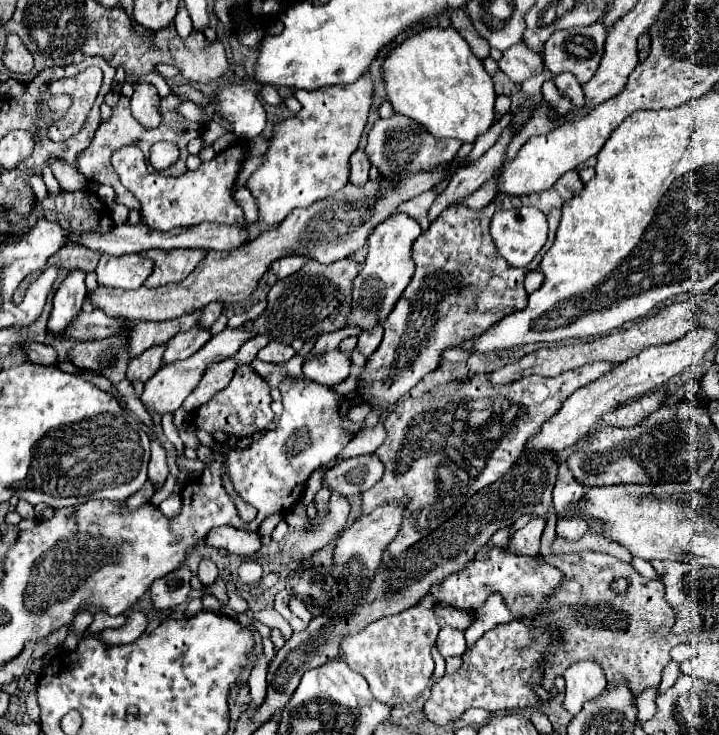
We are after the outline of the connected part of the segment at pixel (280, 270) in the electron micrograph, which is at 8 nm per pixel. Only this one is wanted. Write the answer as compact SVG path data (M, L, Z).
M288 255L284 259L276 259L276 263L272 263L272 271L278 277L288 277L292 273L296 273L302 265L304 265L304 257L302 255Z

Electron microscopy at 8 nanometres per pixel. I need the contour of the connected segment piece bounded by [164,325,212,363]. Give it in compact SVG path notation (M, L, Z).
M194 325L190 331L184 331L180 335L174 335L164 351L164 363L172 363L178 359L188 359L190 355L196 353L196 349L200 349L208 339L210 339L210 331Z

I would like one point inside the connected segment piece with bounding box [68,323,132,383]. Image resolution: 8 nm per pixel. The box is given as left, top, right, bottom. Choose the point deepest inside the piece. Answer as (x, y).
(110, 357)

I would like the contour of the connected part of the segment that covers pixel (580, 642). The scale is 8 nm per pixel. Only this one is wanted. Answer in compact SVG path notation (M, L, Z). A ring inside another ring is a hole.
M582 551L558 557L542 555L542 559L564 575L564 581L542 605L542 613L530 619L536 629L550 629L558 637L546 647L544 667L540 667L544 669L544 689L552 689L554 677L580 659L596 659L610 683L624 679L634 695L658 685L664 667L670 663L672 641L656 633L656 629L662 625L672 627L676 621L676 613L664 599L664 583L642 577L632 565L606 553ZM622 577L628 579L628 591L616 595L612 583Z

